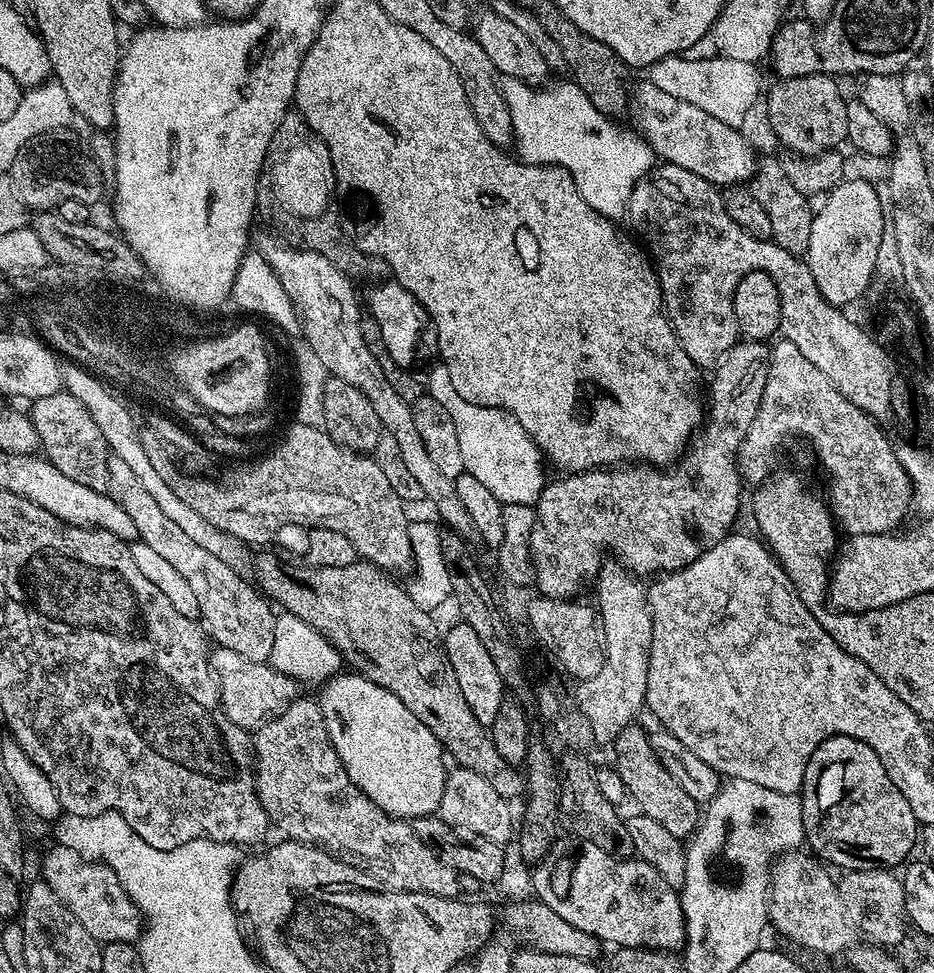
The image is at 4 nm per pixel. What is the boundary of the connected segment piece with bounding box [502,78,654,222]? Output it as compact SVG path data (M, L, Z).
M513 78L503 81L502 91L506 98L506 106L510 110L510 122L516 131L515 151L519 159L529 164L555 164L557 168L566 169L574 178L578 194L582 194L582 198L586 198L586 202L594 210L598 210L598 214L608 217L613 222L619 221L628 211L628 199L634 186L646 173L652 171L654 153L643 136L635 131L632 133L619 128L615 119L600 112L598 106L594 106L594 102L590 102L588 95L580 89L579 84L567 83L533 86Z

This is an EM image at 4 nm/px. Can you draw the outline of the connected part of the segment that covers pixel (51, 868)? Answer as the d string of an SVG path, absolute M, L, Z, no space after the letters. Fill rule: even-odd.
M56 844L44 856L44 872L42 879L48 883L50 890L58 894L58 898L82 922L82 927L90 938L101 945L122 942L131 944L140 938L142 917L138 906L126 894L124 887L118 882L114 870L99 862L86 862L74 850Z

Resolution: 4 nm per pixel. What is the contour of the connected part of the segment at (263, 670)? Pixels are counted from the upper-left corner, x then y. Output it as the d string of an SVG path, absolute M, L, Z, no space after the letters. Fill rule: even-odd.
M213 647L210 652L210 663L220 693L220 706L226 719L231 724L245 730L255 730L265 720L281 712L287 704L297 699L298 684L295 680L279 673L263 660L242 658L229 648Z

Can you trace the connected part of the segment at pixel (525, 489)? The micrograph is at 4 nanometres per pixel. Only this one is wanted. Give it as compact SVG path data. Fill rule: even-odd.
M436 362L436 365L429 370L428 380L426 376L426 392L427 395L436 399L438 406L442 406L446 410L446 414L450 414L450 418L454 418L458 446L462 449L464 471L470 473L474 478L478 478L478 482L485 484L489 488L490 494L494 494L494 498L498 498L502 505L535 505L546 483L545 461L542 459L539 446L532 441L530 434L526 434L526 430L522 430L518 418L514 418L503 408L487 408L478 406L474 402L466 402L466 398L462 398L462 394L458 394L458 390L454 390L454 382L450 382L450 374L443 362Z

